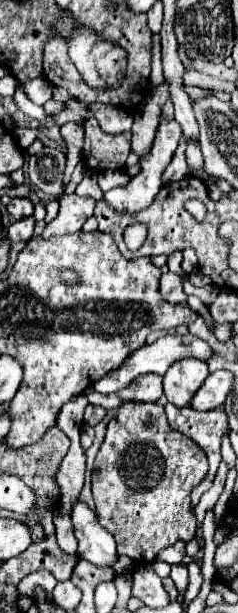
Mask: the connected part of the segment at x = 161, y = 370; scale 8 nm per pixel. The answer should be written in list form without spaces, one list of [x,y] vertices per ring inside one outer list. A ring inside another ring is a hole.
[[[165,335],[161,339],[157,339],[153,345],[145,345],[143,349],[139,349],[137,353],[133,353],[133,357],[129,357],[125,361],[125,365],[121,365],[121,369],[117,369],[117,373],[109,373],[109,377],[97,381],[93,387],[97,391],[121,391],[125,389],[129,383],[133,383],[139,375],[145,373],[155,373],[155,375],[165,375],[165,369],[169,369],[169,365],[173,365],[179,359],[185,357],[195,357],[195,359],[207,359],[211,355],[211,349],[205,341],[197,339],[195,335]]]

